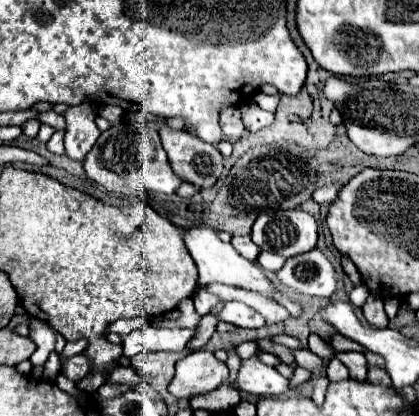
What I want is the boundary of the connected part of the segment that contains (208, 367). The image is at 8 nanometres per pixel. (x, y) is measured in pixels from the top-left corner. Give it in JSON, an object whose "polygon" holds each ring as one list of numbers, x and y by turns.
{"polygon":[[189,353,177,363,177,373,169,391,175,397,209,393,227,381,229,369,213,353]]}

